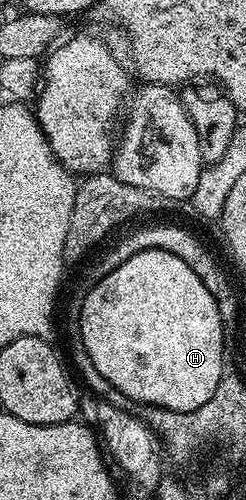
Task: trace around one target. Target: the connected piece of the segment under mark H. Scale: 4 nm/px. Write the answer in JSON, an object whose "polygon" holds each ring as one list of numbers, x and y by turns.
{"polygon":[[143,250,139,254,127,258,127,262,123,262,123,266,111,270,111,274,107,274,98,284,92,285,85,293,87,293,85,301,81,304,79,341,86,348,91,361,94,362,95,369,99,370,99,374,103,378,107,378,107,382,111,382,111,386,115,390,119,390,127,398,140,404,166,407,167,410,174,410,174,408,195,410,195,404,201,406,201,399,204,396,209,396,211,387,213,384,217,384,217,372,221,372,221,357,227,354,227,347,225,347,227,329,225,321,219,314,218,297,213,296,211,290,207,290,207,286,203,286,203,282,199,282,195,278,195,270,191,270,191,266,187,266,187,262,183,262,183,258,175,258,167,250]]}

